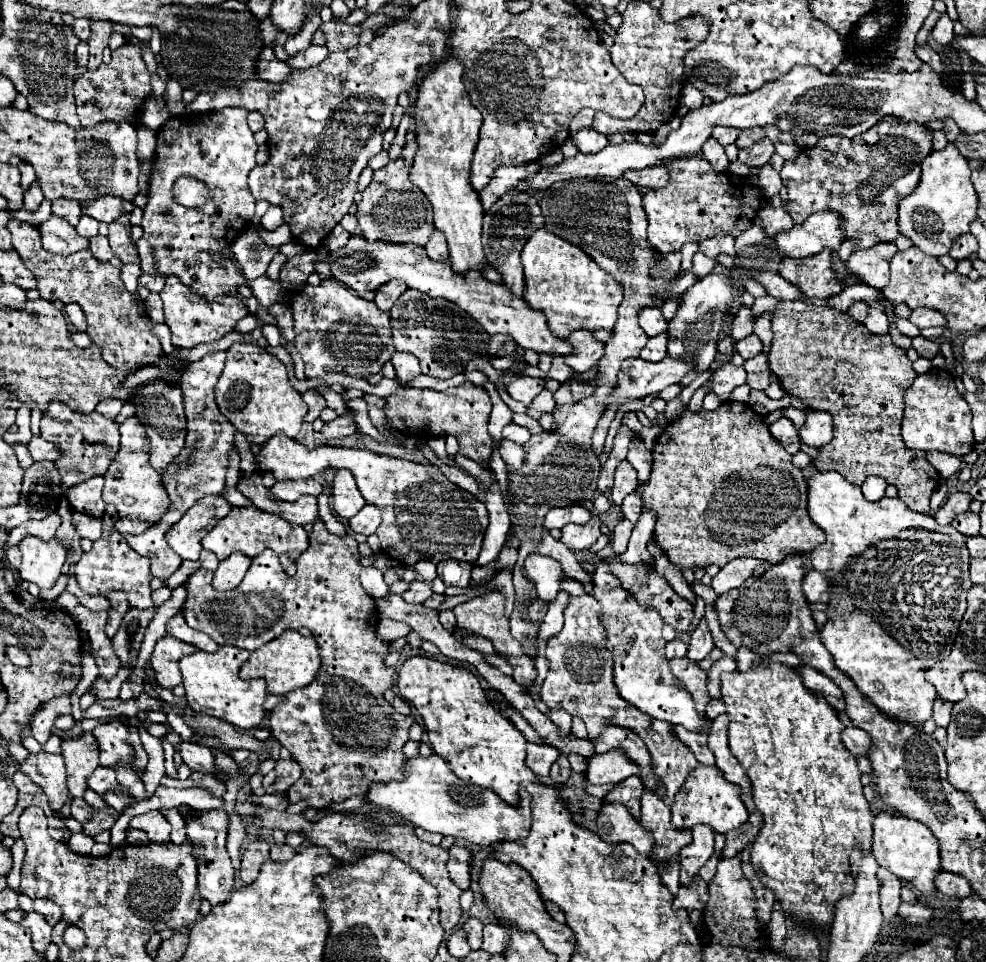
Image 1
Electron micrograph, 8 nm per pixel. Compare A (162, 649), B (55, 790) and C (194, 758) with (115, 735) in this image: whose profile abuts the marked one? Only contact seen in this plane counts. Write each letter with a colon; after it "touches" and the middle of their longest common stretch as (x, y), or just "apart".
A: apart
B: apart
C: apart

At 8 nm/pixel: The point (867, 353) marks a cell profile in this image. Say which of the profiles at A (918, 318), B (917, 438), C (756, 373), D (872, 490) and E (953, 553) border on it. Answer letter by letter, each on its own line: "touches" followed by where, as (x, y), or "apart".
A: apart
B: touches (902, 418)
C: touches (769, 364)
D: touches (875, 476)
E: touches (840, 473)

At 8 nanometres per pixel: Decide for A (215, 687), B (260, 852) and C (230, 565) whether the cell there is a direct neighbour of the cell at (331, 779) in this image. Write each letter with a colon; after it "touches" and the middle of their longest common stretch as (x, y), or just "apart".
A: touches (236, 646)
B: apart
C: touches (233, 589)

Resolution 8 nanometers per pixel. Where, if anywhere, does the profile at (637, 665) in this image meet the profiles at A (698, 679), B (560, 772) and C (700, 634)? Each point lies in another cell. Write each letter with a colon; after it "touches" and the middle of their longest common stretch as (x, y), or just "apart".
A: touches (685, 690)
B: apart
C: apart

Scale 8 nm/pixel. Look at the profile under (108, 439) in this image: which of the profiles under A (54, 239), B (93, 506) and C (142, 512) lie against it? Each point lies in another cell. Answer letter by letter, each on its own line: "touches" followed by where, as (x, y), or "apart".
A: apart
B: touches (84, 480)
C: touches (117, 450)

